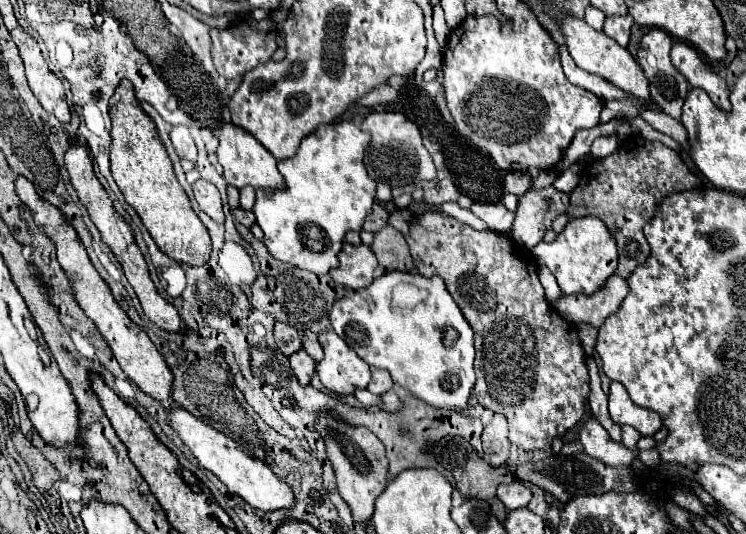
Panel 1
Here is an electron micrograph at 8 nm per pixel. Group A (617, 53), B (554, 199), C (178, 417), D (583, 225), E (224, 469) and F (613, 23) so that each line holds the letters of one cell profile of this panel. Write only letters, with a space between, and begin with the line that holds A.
A
B
C E
D
F

